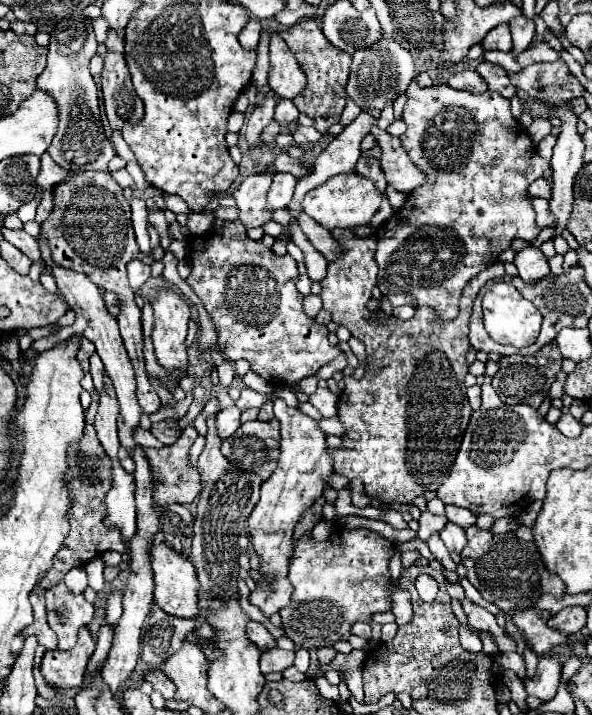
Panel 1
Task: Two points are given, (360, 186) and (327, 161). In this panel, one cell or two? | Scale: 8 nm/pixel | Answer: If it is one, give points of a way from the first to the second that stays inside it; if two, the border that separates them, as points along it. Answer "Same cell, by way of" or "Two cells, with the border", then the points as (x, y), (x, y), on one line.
Two cells, with the border (303, 213), (302, 200), (305, 198), (306, 192), (319, 187), (319, 185), (322, 185), (327, 179), (335, 175), (356, 172)

